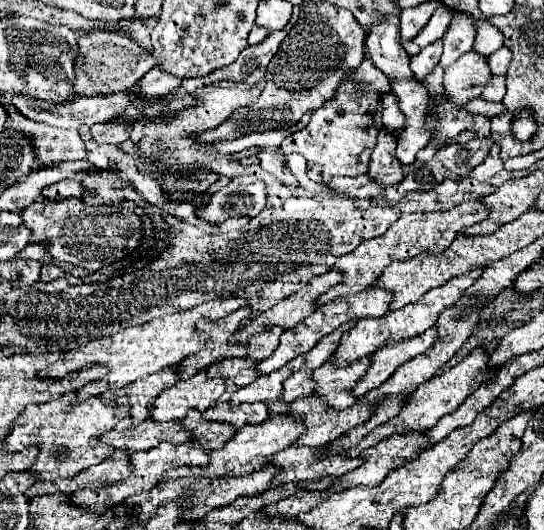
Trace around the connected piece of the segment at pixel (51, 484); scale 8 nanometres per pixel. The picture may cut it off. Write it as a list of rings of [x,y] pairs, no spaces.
[[[114,451],[102,463],[80,471],[76,477],[58,479],[58,481],[36,481],[30,489],[26,489],[28,497],[46,495],[46,493],[74,493],[84,487],[100,487],[106,483],[116,483],[118,479],[126,479],[130,475],[130,453],[128,451]]]

